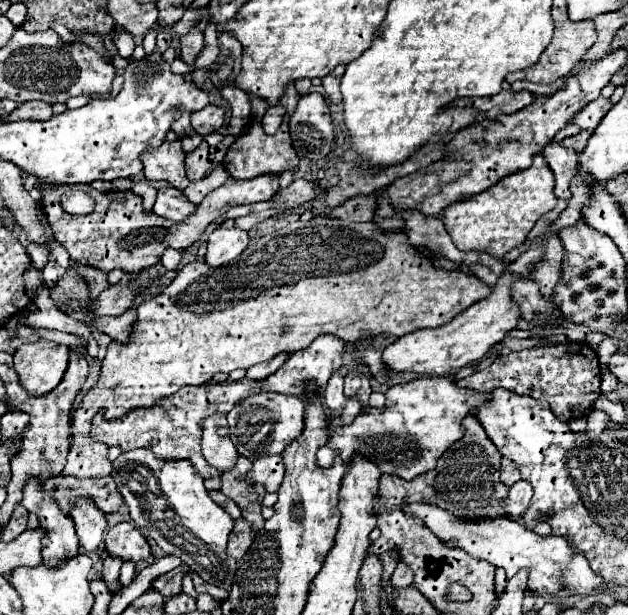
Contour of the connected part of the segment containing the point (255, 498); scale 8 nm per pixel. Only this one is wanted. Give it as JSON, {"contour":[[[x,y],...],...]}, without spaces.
{"contour":[[[239,456],[235,468],[221,474],[221,480],[223,480],[221,492],[241,508],[245,520],[253,522],[253,526],[257,530],[261,530],[265,524],[265,520],[261,516],[265,488],[259,484],[249,484],[249,482],[241,480],[251,470],[251,466],[253,466],[251,460],[247,460],[245,456]]]}

